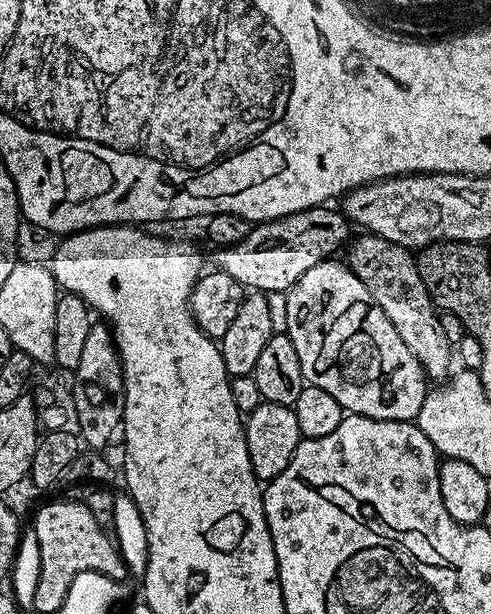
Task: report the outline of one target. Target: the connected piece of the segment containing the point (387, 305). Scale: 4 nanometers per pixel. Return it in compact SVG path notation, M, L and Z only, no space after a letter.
M365 232L360 236L364 237L358 238L356 242L353 240L347 246L348 268L354 275L358 275L358 279L362 279L362 283L366 283L366 291L370 291L374 303L386 311L386 319L394 323L394 331L402 335L402 343L414 351L424 368L425 378L432 383L443 382L453 368L452 361L454 365L454 345L442 331L440 313L432 303L426 283L422 283L413 250L398 243L390 243L390 239L382 239L374 233Z

